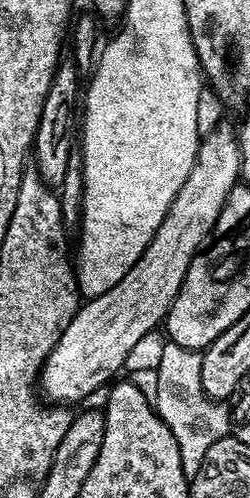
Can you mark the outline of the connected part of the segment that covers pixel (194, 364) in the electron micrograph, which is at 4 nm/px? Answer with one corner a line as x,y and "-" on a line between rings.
171,342
165,343
165,345
160,352
160,365
156,368
154,407
158,415
166,422
166,426
170,426
170,430
178,442
178,454
182,455
183,474
190,482
197,476
198,470
204,464
206,450
210,450
210,446
214,446
214,442
218,442
223,436
229,435
230,412
223,403
211,400
202,390
201,353
197,349
178,346

